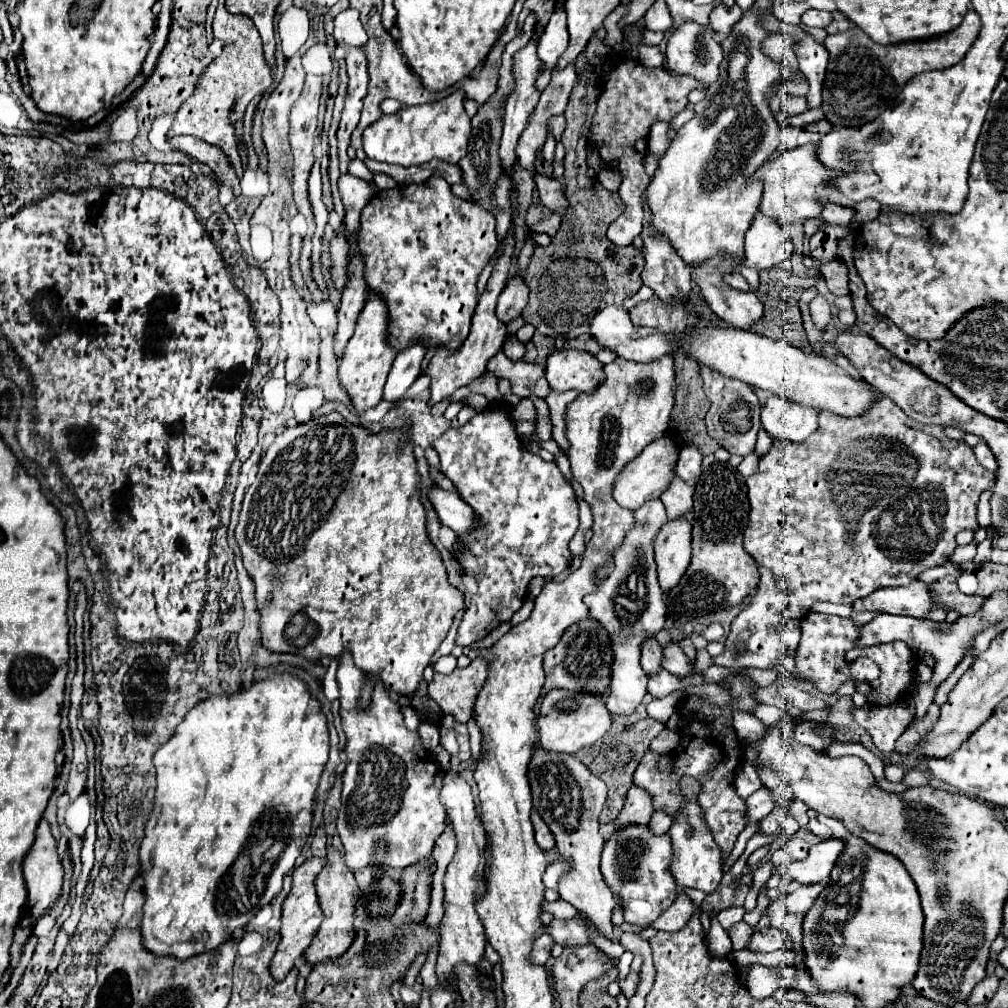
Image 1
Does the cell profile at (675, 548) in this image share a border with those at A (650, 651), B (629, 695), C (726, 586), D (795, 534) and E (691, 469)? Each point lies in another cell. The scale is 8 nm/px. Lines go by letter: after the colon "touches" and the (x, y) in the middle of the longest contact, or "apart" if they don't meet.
A: apart
B: touches (655, 562)
C: touches (690, 557)
D: apart
E: apart

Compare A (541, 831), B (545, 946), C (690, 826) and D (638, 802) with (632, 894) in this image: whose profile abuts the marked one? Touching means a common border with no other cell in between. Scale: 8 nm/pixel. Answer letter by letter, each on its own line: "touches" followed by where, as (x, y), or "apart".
A: apart
B: apart
C: touches (672, 859)
D: touches (631, 824)

